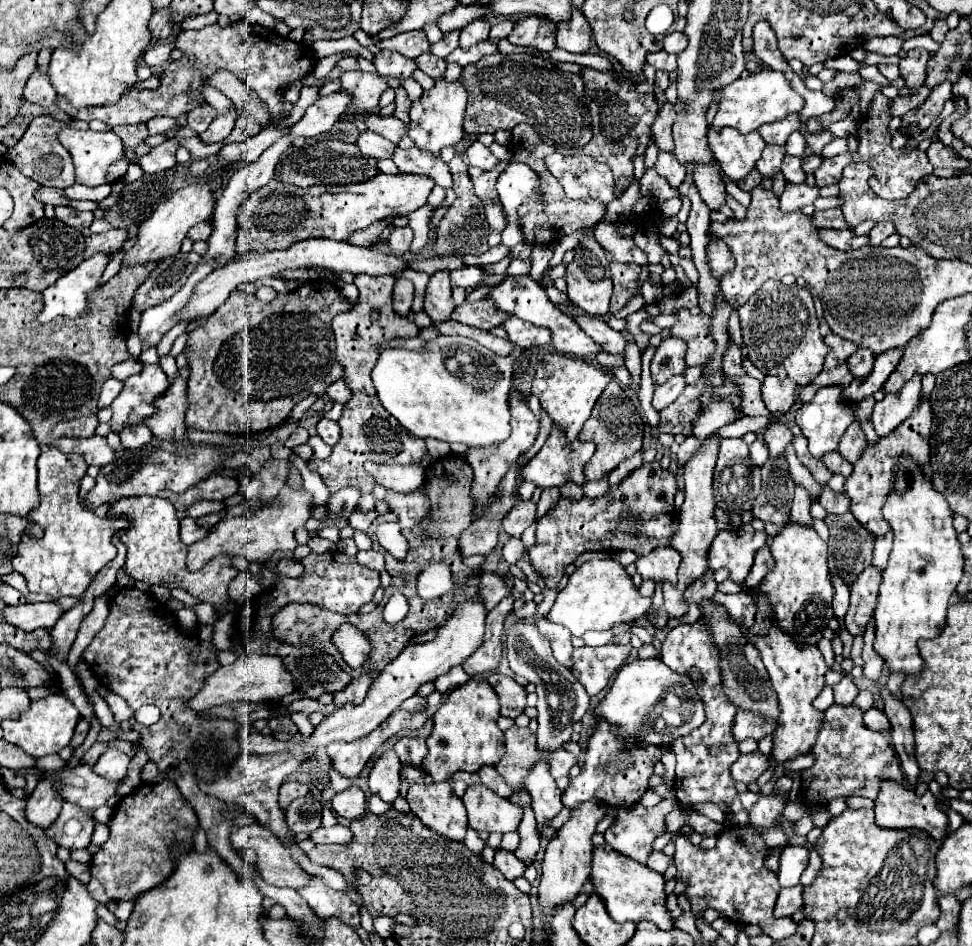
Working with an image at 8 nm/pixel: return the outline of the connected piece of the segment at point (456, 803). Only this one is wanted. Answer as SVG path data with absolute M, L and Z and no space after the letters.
M450 783L410 785L406 795L412 813L434 833L450 841L466 837L466 809L460 797L454 795Z

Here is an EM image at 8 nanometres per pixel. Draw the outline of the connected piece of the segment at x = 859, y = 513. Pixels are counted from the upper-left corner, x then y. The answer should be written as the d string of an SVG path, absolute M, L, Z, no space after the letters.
M924 401L916 407L916 411L898 425L888 437L878 439L874 445L868 445L862 453L860 461L854 463L854 473L844 483L844 495L850 497L850 513L860 521L862 527L866 527L872 537L884 537L890 531L890 525L882 519L882 505L886 495L892 489L892 469L896 467L896 461L902 453L912 455L920 465L930 461L930 427L932 427L932 409L930 403Z

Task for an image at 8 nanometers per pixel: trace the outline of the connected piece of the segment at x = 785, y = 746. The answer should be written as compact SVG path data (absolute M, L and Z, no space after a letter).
M780 627L770 629L768 635L756 635L756 637L748 629L746 637L762 653L762 661L770 675L770 683L772 683L774 691L778 693L780 717L776 721L774 747L772 747L770 759L776 761L776 765L782 765L786 761L794 761L800 755L806 755L816 741L816 733L820 731L820 721L822 721L824 713L816 711L812 707L812 701L820 695L820 691L824 687L824 673L828 671L828 667L826 667L824 657L818 647L814 647L814 645L798 647L792 641L792 637L786 631L782 631Z

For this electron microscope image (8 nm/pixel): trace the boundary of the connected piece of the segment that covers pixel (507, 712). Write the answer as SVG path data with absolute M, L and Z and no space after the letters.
M492 673L488 677L488 683L490 687L496 691L498 699L500 699L500 713L504 717L510 717L510 719L516 719L518 715L524 713L526 709L526 689L520 687L512 677L506 677L506 675L498 675L498 673Z

